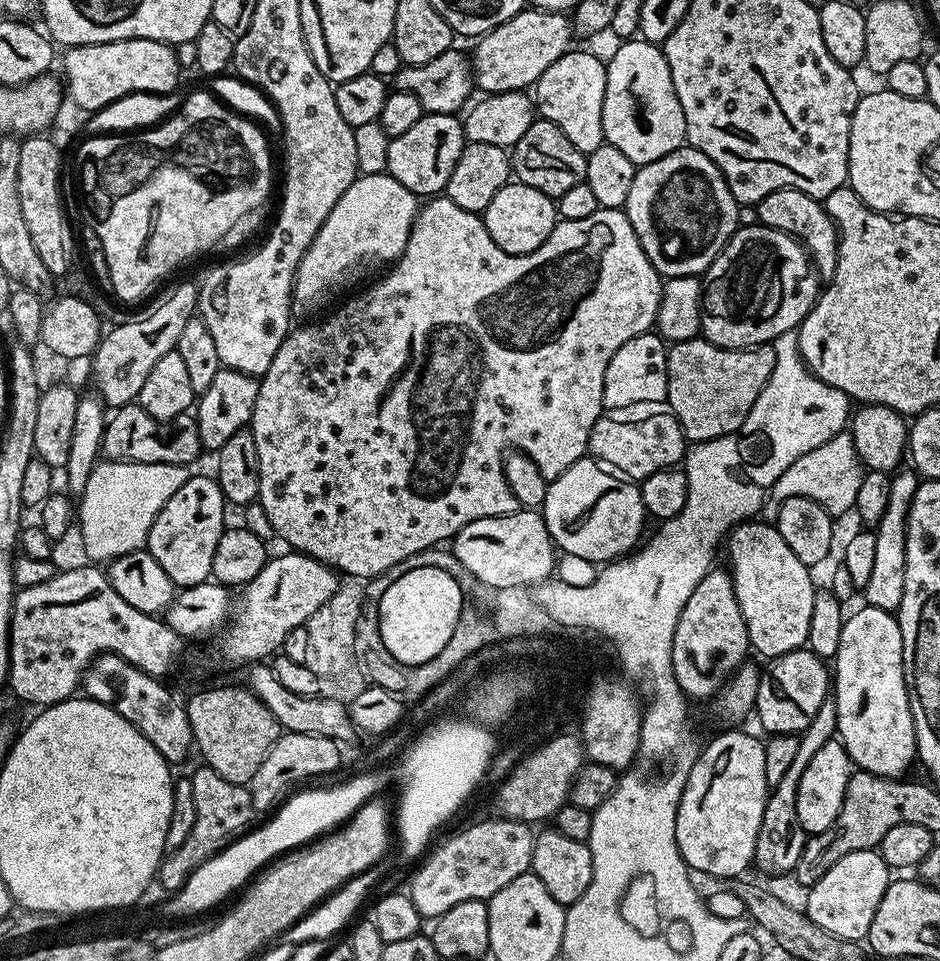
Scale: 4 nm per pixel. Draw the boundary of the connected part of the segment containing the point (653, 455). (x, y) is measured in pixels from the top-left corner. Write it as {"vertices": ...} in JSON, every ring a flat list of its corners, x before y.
{"vertices":[[670,410,649,412,652,413,645,420,615,420,612,417,615,415,601,414,598,422,594,422,588,452,633,482,644,480,663,468,677,467,686,455,686,437,678,418]]}

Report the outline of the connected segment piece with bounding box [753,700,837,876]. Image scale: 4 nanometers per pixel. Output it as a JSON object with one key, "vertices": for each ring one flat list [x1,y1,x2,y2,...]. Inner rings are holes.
{"vertices":[[827,700,819,707,814,716,814,722,807,731,800,736,797,754,793,764,786,770,785,777,773,785,769,791,769,798,763,810,762,825,759,826,758,838,755,839,755,867,769,876,789,874,795,871,798,858,807,844,807,833,798,822,797,792,798,782,801,781,802,773,810,764,810,759,832,738,836,732,837,708,835,701]]}

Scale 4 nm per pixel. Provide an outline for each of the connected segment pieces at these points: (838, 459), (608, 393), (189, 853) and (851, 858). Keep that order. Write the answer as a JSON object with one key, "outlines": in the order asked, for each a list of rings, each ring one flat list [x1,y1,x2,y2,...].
{"outlines":[[[846,430,840,432,817,450,810,450,798,458,797,462,778,478,765,497,760,511,761,519,765,523,774,524,782,502,792,497,806,497,817,501,833,518,840,518,840,515,855,507,862,477,862,465,857,458,851,433]],[[655,331,638,334,618,346,614,358,610,358,610,366,606,366,605,409,632,408,635,404,663,405,668,398,668,349,669,345]],[[200,766,196,773,191,773,190,779,194,786,194,826,186,842,171,849,170,855,161,863,158,873,158,884,169,888,169,893,172,894,179,892,185,880,199,864,204,864,210,857,216,856,249,831,253,823,252,816,254,817,252,793,245,785,226,782,222,774,214,774,214,770,207,766]],[[858,850,854,854,846,854,842,862,834,862,834,866,830,866,830,870,818,878,816,885,808,889,807,916,810,922,840,939,863,941,870,930,870,922,874,922,874,914,878,914,878,902,882,902,882,894,886,894,889,883,890,869,879,851]]]}

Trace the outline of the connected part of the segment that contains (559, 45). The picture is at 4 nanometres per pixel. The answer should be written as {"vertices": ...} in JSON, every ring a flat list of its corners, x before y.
{"vertices":[[525,7,523,12,514,14,514,18,502,22,502,26,475,41,476,49,470,52,475,87,479,91,481,88,480,92,484,94,531,89,536,80,542,78,546,66,558,62,558,58,569,51,572,36,574,28,565,13]]}

